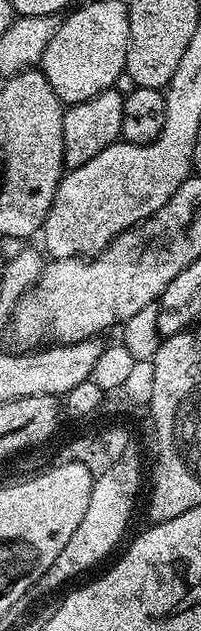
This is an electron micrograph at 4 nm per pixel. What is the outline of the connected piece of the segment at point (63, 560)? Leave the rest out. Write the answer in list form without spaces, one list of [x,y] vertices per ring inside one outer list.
[[[131,444],[124,456],[120,456],[120,460],[114,461],[109,468],[104,468],[104,472],[94,475],[92,496],[88,496],[88,509],[84,512],[80,525],[76,527],[76,532],[72,532],[68,544],[64,544],[60,556],[52,560],[52,568],[48,568],[48,572],[44,572],[44,576],[40,576],[40,580],[36,580],[32,588],[28,588],[30,598],[26,598],[22,606],[33,607],[40,603],[41,598],[53,595],[65,582],[70,582],[77,574],[84,573],[86,562],[98,566],[114,549],[117,551],[123,545],[122,537],[130,526],[130,517],[134,514],[134,501],[138,498],[138,489],[141,486],[143,489],[142,458],[138,455],[137,445]]]

